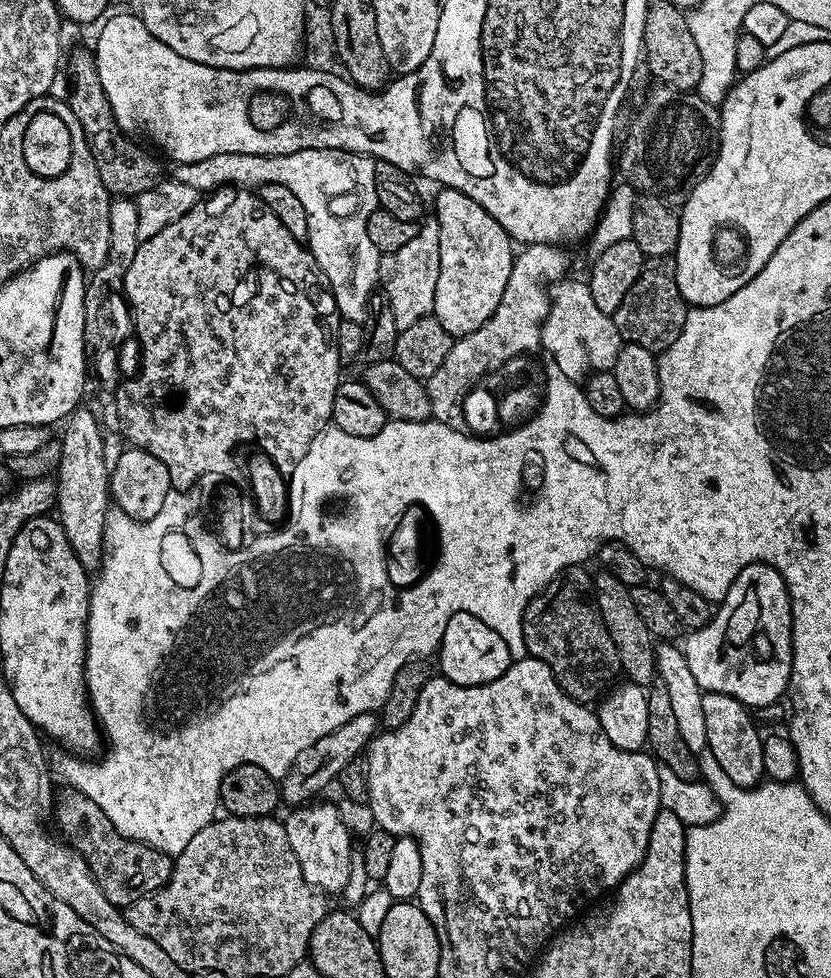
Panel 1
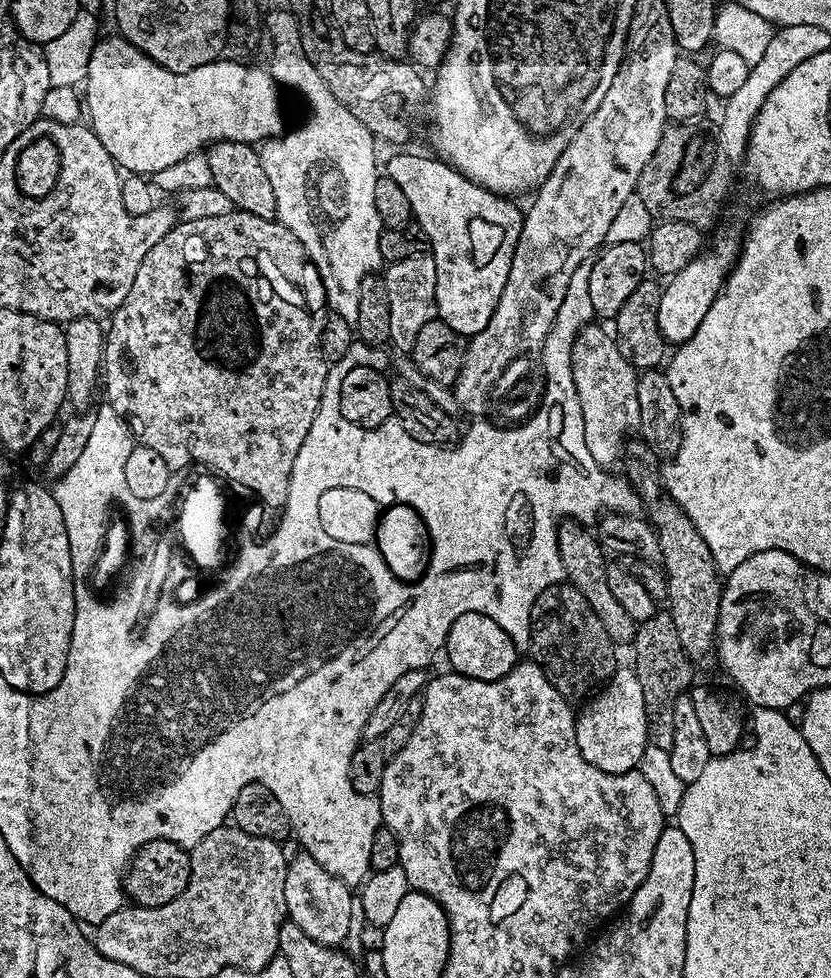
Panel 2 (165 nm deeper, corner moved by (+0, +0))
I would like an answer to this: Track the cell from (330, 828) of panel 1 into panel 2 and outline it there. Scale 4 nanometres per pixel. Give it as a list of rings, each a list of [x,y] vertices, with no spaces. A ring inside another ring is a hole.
[[[301,851],[299,855],[289,859],[286,870],[287,919],[296,923],[315,942],[331,946],[343,945],[346,930],[350,930],[353,889],[334,878],[334,874],[320,866],[309,852]]]

